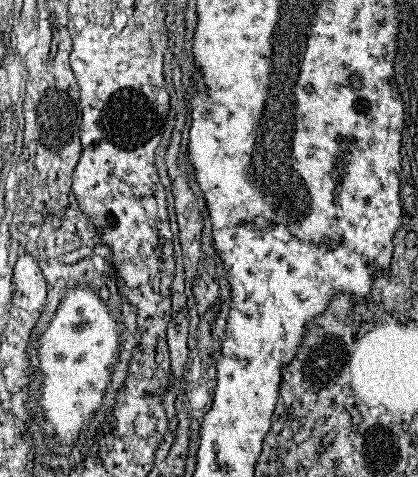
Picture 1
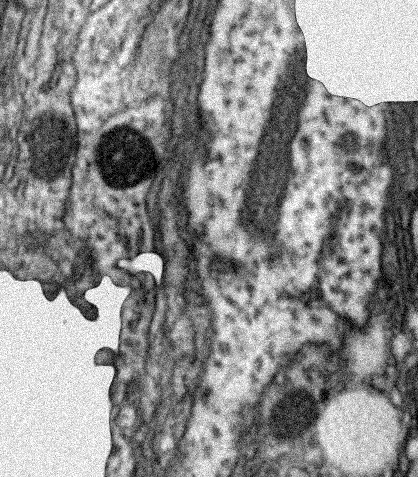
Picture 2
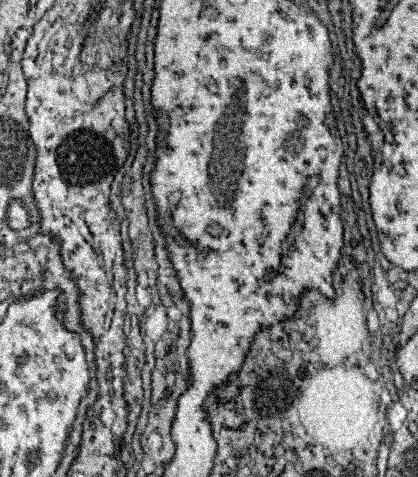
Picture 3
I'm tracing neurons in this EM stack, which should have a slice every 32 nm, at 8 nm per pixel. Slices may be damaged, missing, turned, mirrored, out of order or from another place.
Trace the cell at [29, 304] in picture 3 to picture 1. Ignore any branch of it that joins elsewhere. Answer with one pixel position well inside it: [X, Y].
[80, 344]

